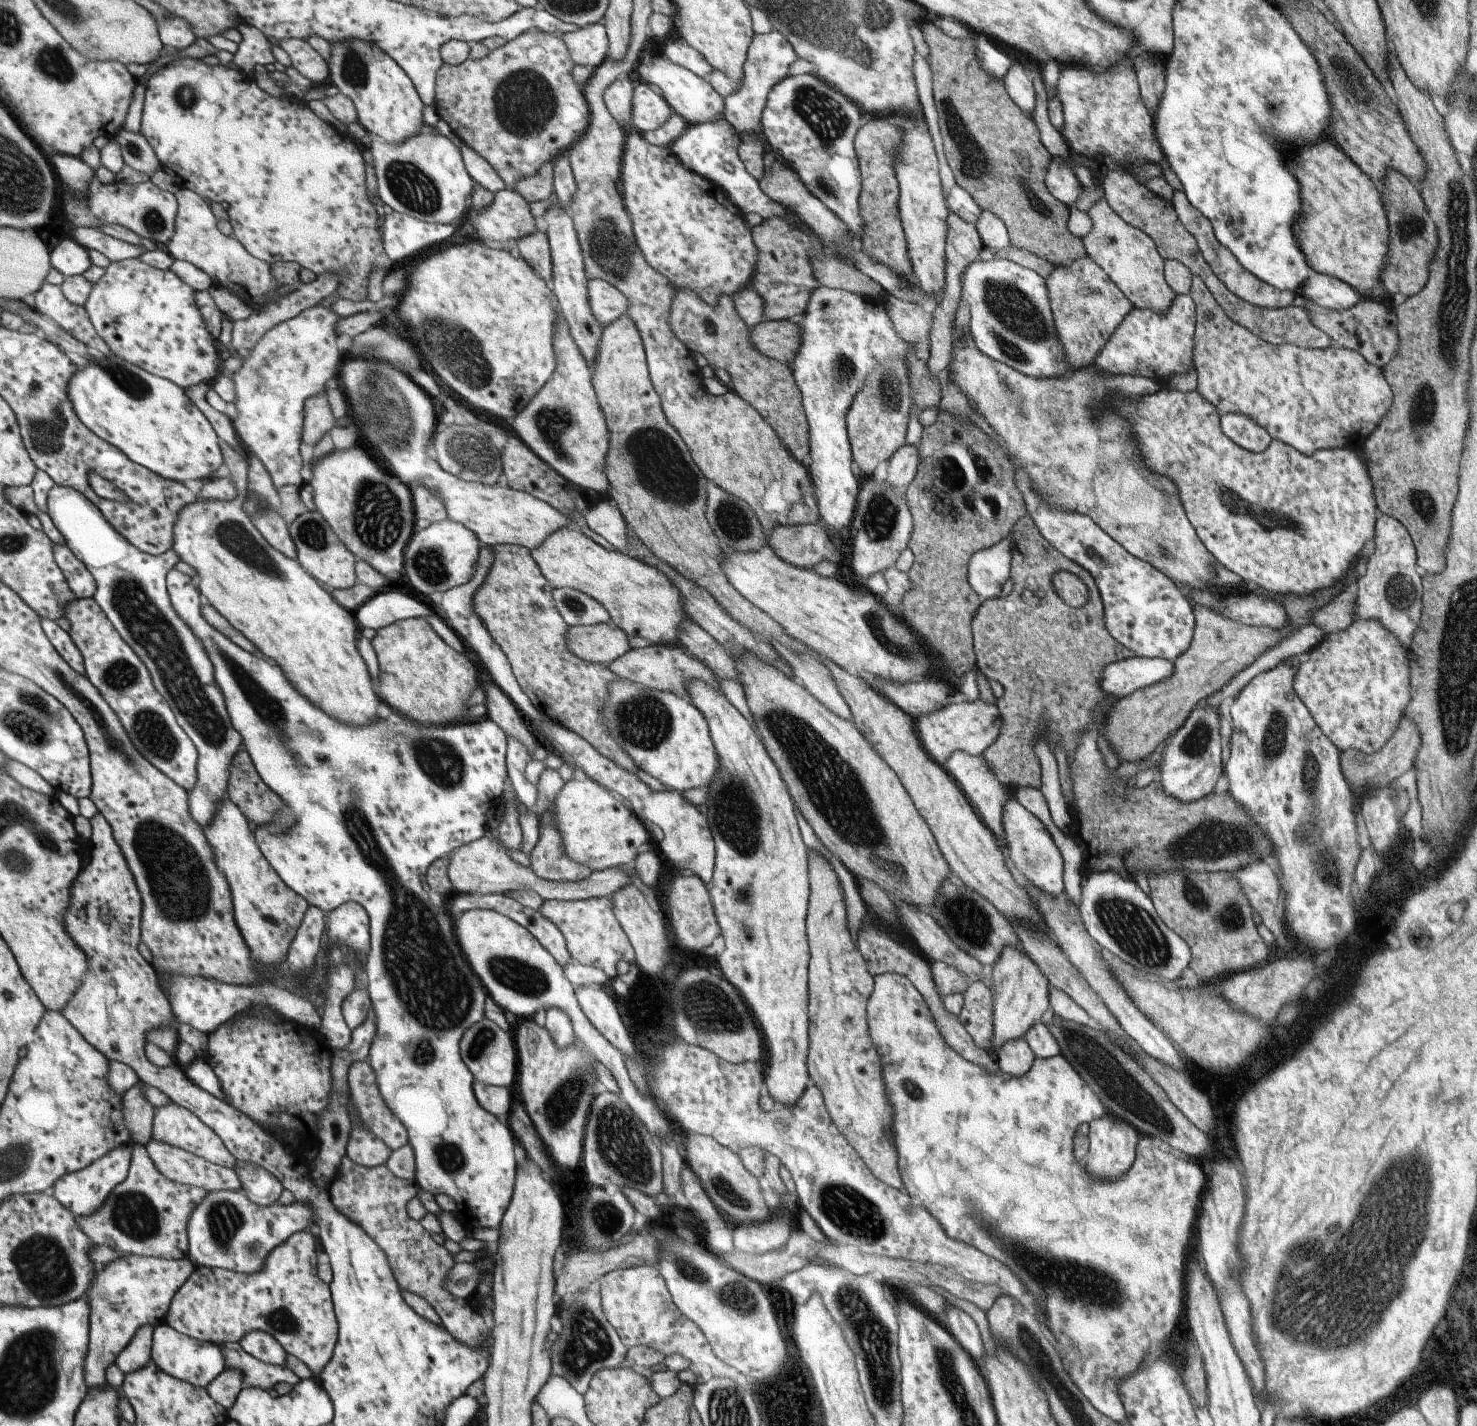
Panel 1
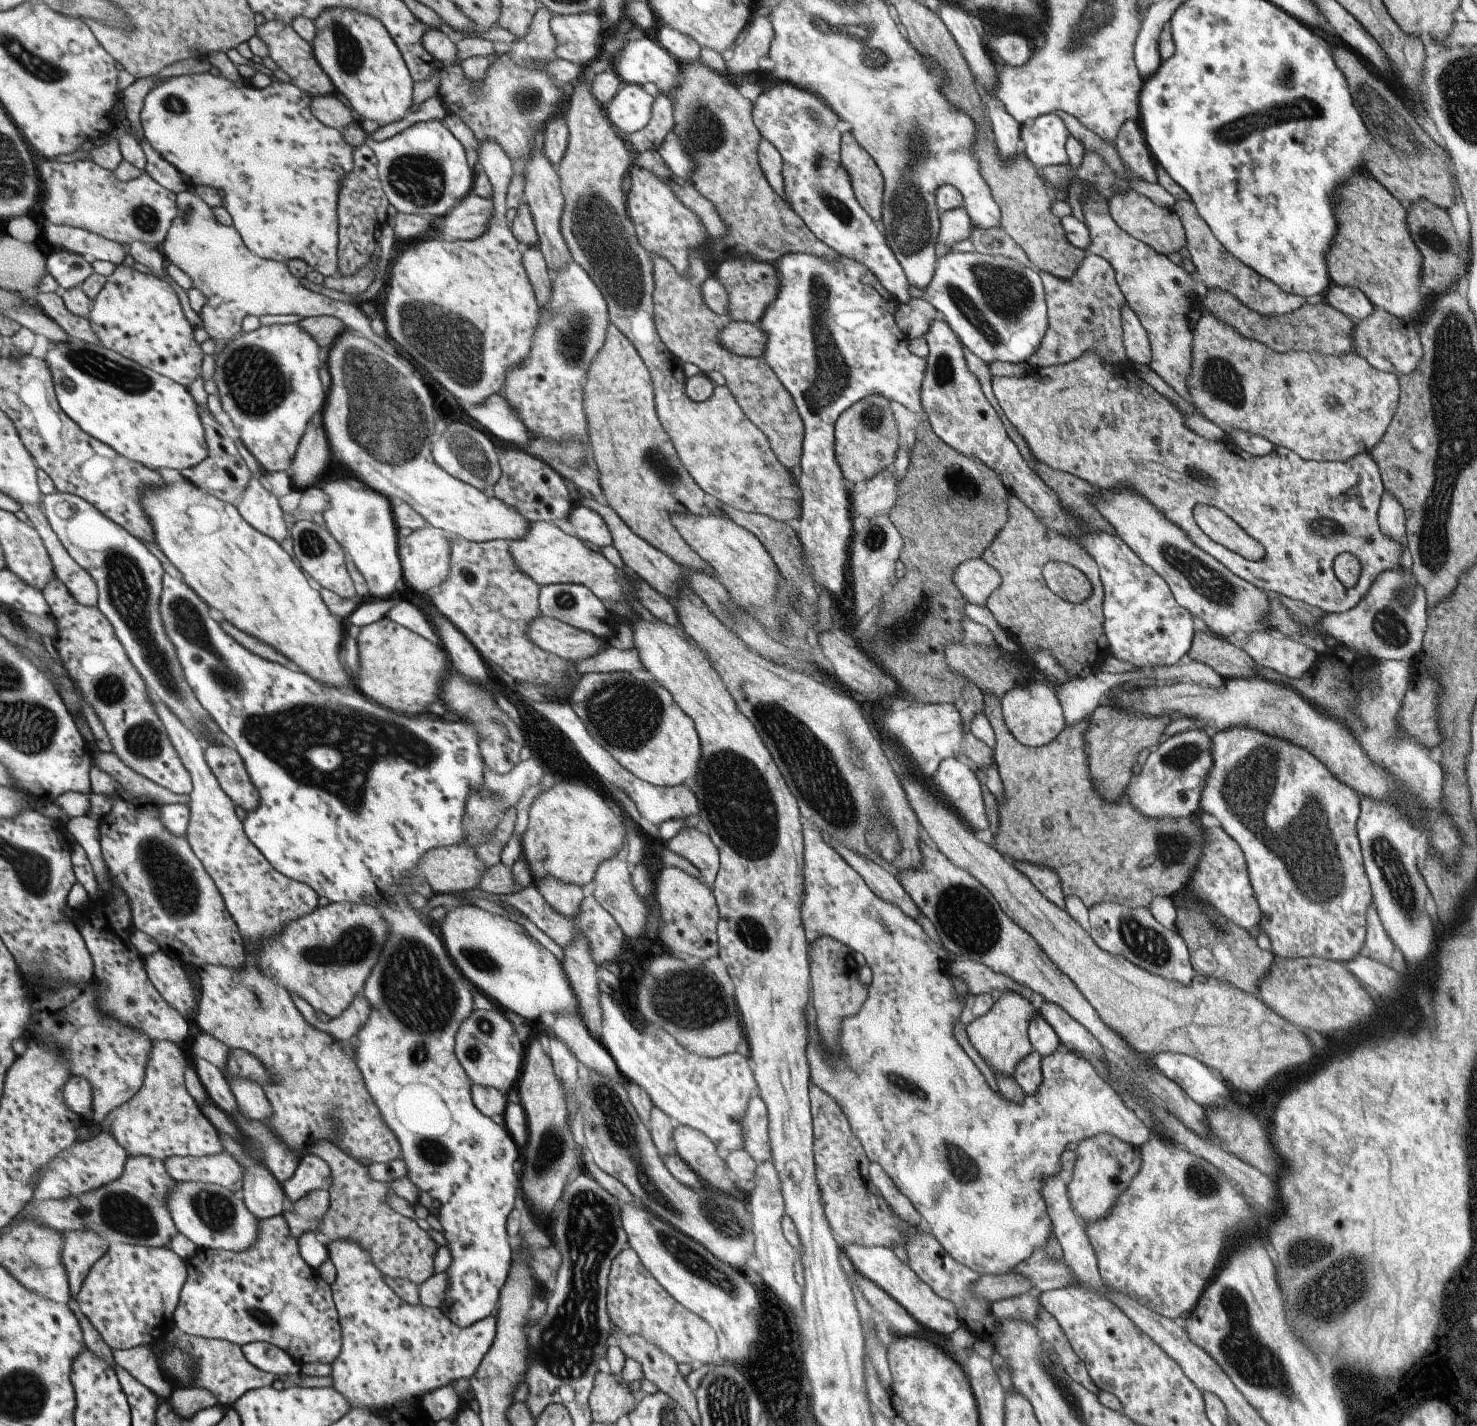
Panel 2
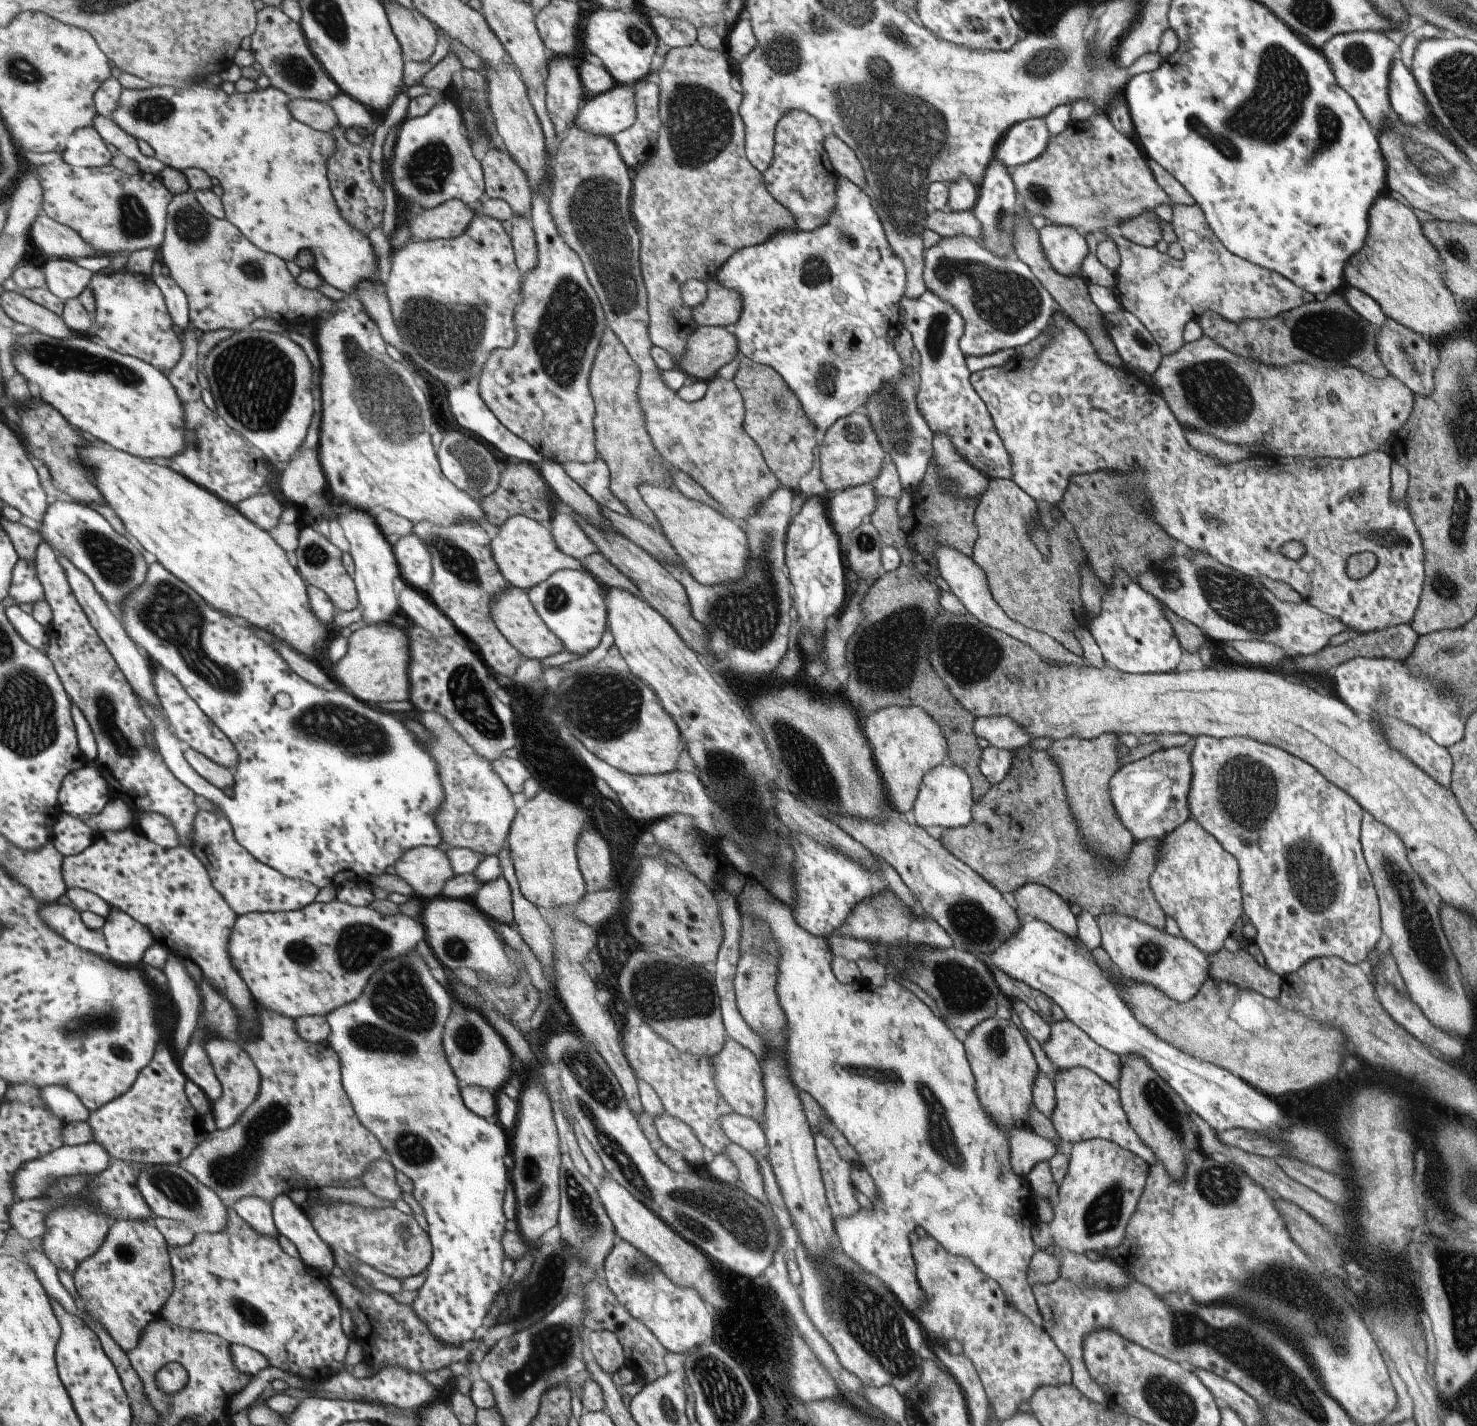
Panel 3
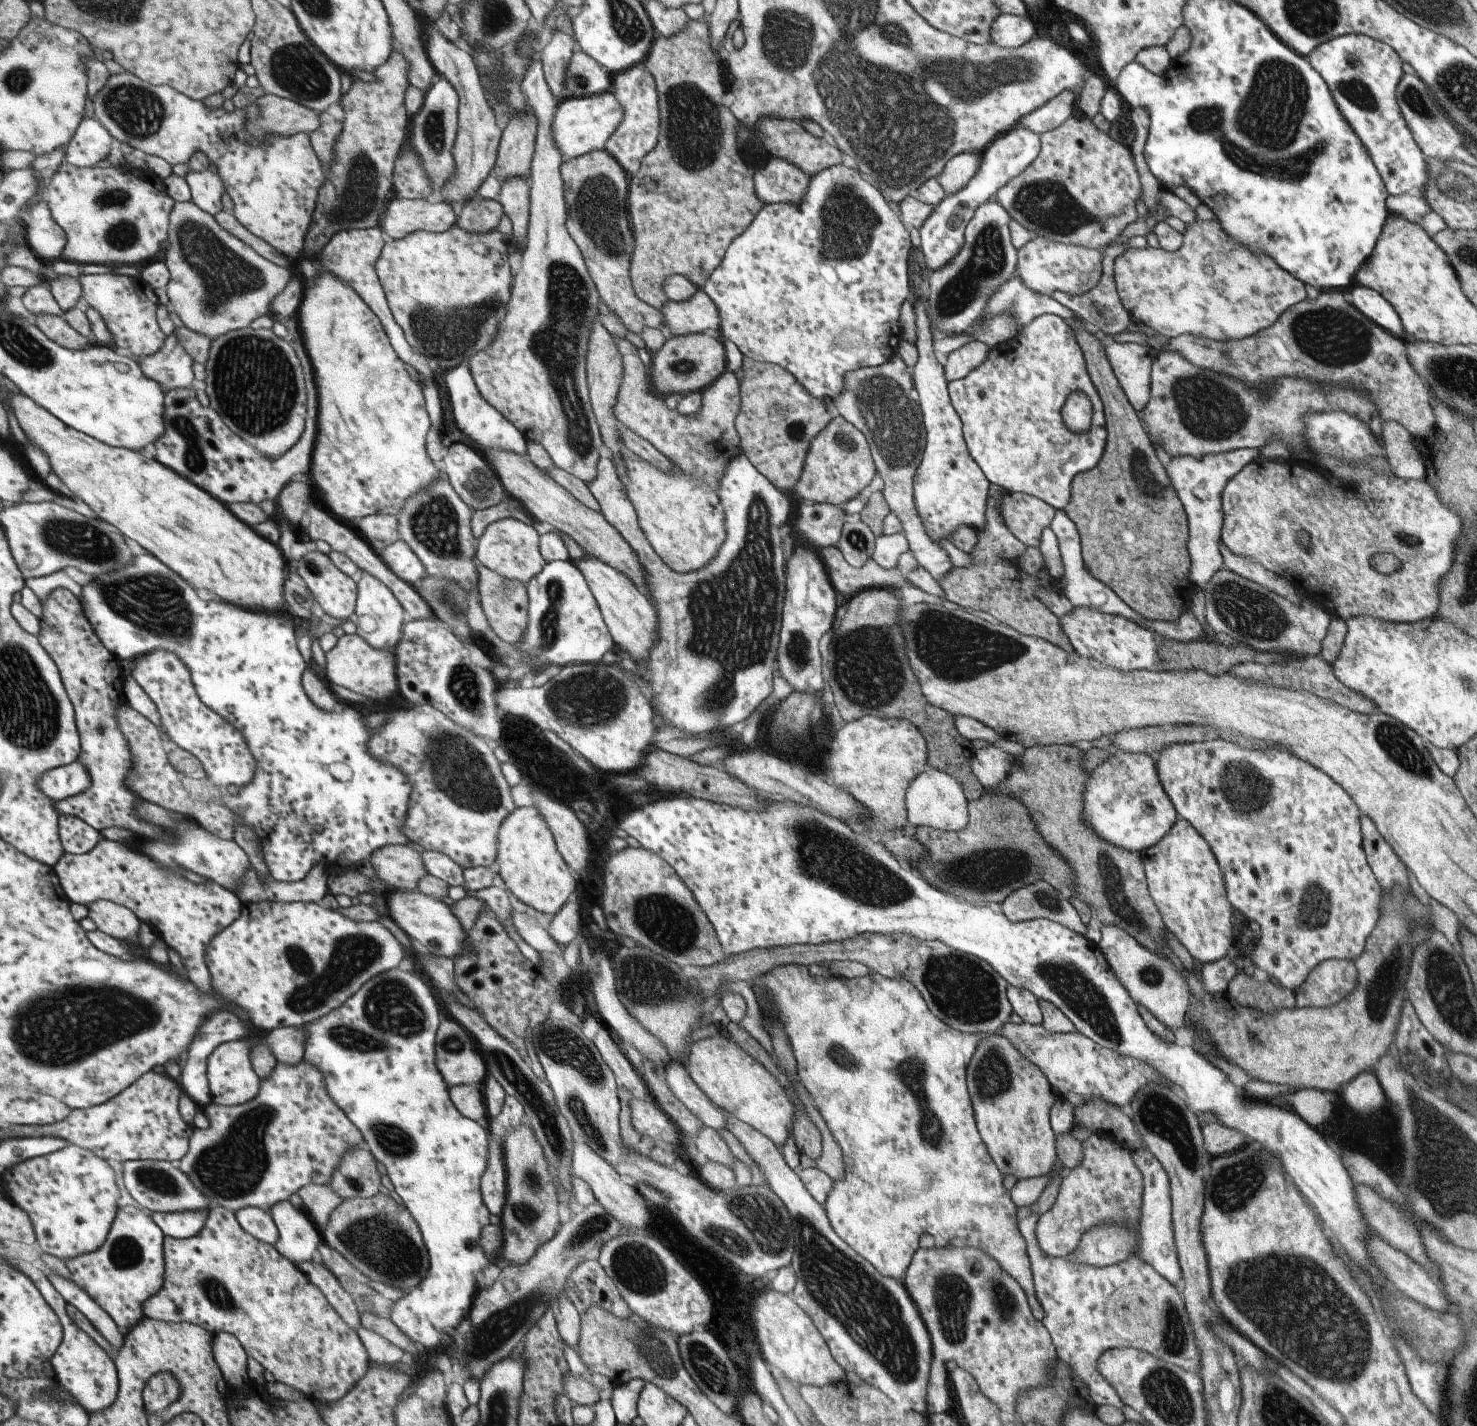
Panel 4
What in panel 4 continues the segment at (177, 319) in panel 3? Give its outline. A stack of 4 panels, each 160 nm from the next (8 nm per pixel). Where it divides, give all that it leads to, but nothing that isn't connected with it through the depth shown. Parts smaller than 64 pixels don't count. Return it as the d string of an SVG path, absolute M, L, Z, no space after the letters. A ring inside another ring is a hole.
M175 330L167 337L164 347L158 353L139 359L144 373L162 384L165 392L199 385L193 372L193 361Z

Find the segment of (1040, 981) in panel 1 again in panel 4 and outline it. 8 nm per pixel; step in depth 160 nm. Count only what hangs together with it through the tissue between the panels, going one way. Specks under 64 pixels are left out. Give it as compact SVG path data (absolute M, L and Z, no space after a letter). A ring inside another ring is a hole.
M983 1035L976 1044L965 1071L974 1121L981 1140L985 1143L990 1159L999 1172L1012 1174L1016 1179L1045 1177L1056 1162L1054 1132L1051 1130L1048 1114L1055 1094L1045 1075L1030 1063L1012 1044L1001 1035Z

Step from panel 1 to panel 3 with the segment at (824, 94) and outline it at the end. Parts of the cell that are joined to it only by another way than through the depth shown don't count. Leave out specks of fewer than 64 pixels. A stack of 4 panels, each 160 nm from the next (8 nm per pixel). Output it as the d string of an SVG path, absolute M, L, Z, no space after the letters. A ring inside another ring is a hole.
M799 110L785 112L775 126L771 164L765 172L761 172L764 188L791 214L796 228L803 232L825 224L835 208L837 174L825 154L823 138L821 128L813 116ZM925 290L921 297L913 300L905 298L904 295L899 298L899 321L902 328L909 332L914 348L919 352L920 365L919 370L915 373L916 406L923 419L925 418L925 423L927 422L926 424L929 426L931 433L945 434L953 445L955 452L968 461L987 480L1011 479L1012 466L1010 465L1009 453L1005 450L1004 444L993 426L989 411L985 408L983 402L979 400L979 396L973 392L971 384L969 384L971 372L967 370L965 358L963 358L964 354L957 346L964 329L963 318L953 310L953 306L949 306L947 302L937 298L933 292Z

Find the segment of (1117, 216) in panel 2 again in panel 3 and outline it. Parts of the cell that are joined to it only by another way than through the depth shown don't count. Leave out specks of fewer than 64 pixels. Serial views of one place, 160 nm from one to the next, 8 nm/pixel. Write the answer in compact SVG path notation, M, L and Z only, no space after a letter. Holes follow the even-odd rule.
M1151 210L1120 222L1118 233L1123 238L1144 247L1154 247L1161 240L1157 215Z

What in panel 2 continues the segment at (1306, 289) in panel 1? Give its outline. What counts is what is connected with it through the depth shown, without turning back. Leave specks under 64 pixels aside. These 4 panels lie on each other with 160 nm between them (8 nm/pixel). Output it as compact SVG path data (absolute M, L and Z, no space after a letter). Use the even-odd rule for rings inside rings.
M1328 284L1322 297L1323 301L1353 322L1369 316L1374 307L1358 288L1349 285Z

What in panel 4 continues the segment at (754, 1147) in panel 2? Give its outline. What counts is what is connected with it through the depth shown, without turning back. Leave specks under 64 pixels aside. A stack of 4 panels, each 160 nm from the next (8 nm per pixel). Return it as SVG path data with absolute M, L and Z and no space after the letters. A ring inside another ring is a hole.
M669 1064L665 1075L666 1085L673 1097L677 1097L705 1127L727 1129L726 1111L711 1102L693 1082L681 1064Z

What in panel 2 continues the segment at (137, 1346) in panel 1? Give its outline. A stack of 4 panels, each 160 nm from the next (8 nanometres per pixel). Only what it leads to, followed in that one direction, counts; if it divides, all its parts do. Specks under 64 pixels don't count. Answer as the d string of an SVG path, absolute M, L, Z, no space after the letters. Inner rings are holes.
M153 1344L113 1350L117 1364L148 1386L158 1397L171 1398L175 1385L165 1378L154 1353Z

